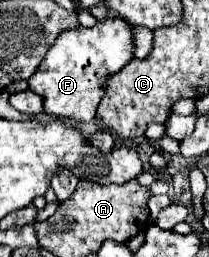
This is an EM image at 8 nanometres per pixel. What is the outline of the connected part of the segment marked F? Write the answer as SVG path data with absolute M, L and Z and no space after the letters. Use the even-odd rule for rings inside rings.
M108 18L92 28L78 26L62 32L56 44L48 50L40 68L28 80L32 90L44 98L44 112L70 118L78 122L90 122L96 114L96 106L104 96L106 80L116 74L128 60L134 58L132 26L124 18Z

